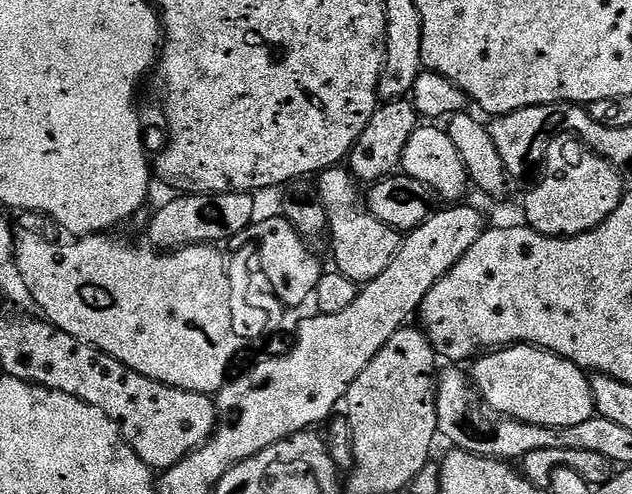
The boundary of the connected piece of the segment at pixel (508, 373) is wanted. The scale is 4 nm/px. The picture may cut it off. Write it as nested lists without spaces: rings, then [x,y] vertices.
[[[505,347],[476,358],[473,366],[473,382],[479,394],[492,409],[508,419],[557,428],[581,425],[581,421],[589,421],[597,414],[588,372],[542,347]]]

